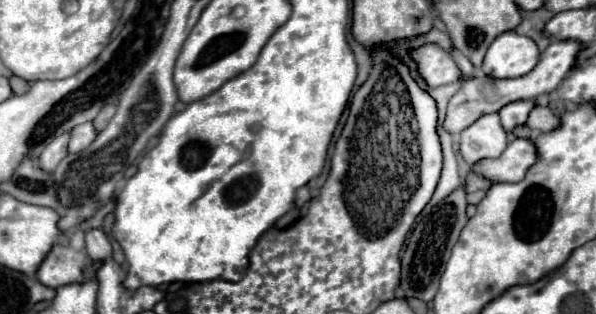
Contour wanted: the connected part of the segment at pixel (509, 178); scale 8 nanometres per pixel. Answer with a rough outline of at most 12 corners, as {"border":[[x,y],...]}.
{"border":[[513,140],[499,158],[471,170],[489,182],[519,182],[537,154],[531,140]]}

